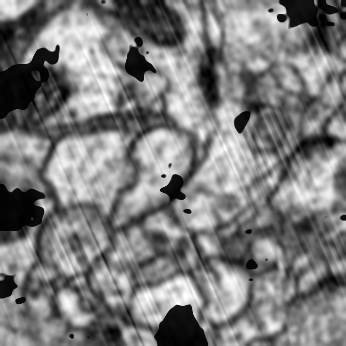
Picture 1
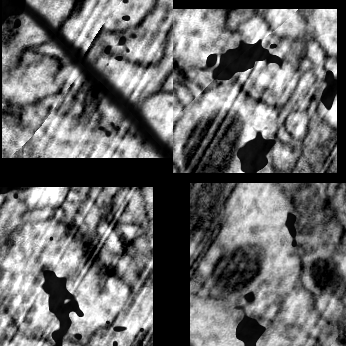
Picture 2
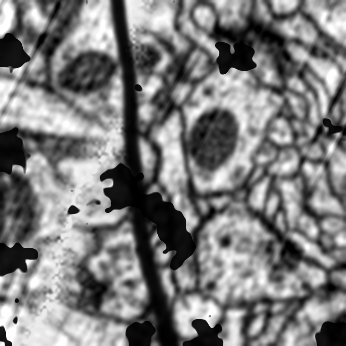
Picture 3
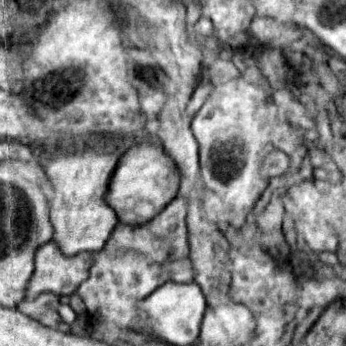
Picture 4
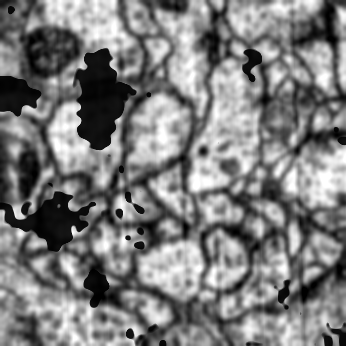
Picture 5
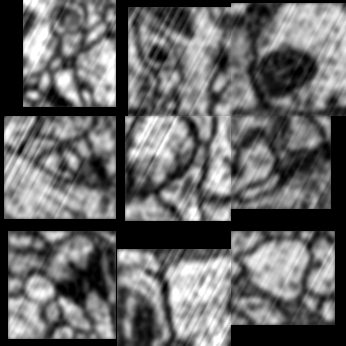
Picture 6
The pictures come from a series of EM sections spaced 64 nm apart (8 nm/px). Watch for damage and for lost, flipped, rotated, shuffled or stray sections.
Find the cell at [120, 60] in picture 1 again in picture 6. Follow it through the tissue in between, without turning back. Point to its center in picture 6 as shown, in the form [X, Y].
[157, 52]

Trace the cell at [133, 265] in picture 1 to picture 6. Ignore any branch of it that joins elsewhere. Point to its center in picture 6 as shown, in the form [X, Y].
[141, 210]

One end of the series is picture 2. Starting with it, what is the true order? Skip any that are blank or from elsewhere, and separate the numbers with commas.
2, 3, 4, 6, 5, 1

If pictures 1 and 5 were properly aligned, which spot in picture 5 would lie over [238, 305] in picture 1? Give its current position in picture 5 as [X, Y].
[237, 269]

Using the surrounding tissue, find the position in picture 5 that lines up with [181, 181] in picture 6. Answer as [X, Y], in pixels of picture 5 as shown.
[175, 170]

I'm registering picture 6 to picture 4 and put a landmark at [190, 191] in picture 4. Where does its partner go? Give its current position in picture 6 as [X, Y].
[205, 157]

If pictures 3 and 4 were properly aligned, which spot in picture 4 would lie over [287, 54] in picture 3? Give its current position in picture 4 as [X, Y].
[293, 66]

